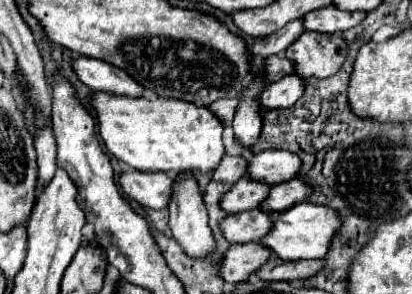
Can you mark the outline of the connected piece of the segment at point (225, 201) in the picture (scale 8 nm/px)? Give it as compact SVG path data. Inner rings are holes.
M239 178L221 198L221 210L225 210L227 214L237 214L243 210L251 210L257 208L259 202L267 196L269 186L267 184L259 184L247 178Z

